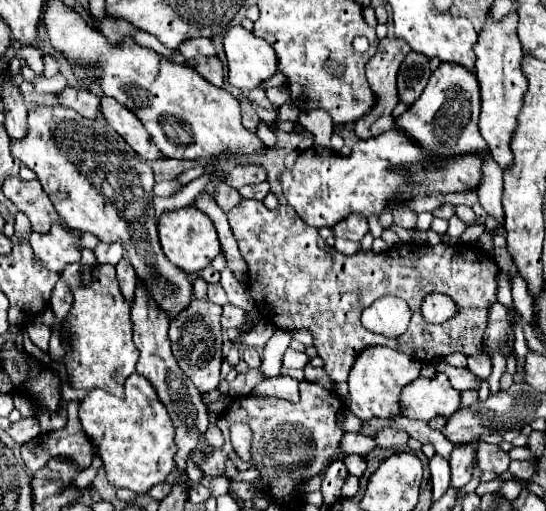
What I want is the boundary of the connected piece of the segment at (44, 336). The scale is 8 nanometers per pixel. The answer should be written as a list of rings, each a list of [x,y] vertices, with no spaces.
[[[32,323],[26,327],[26,333],[28,337],[32,339],[32,343],[36,347],[40,347],[42,351],[48,351],[48,341],[50,341],[50,327],[44,325],[44,323]]]

